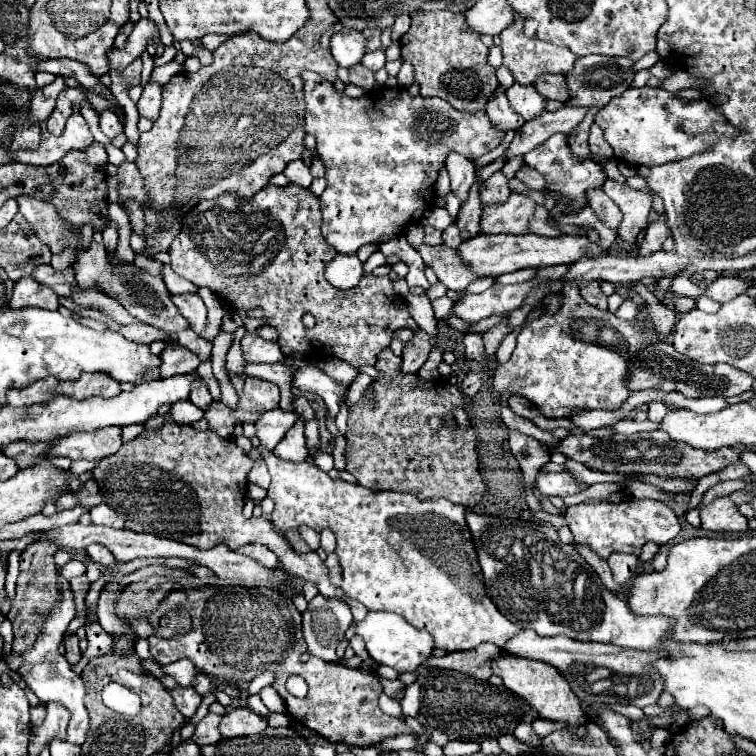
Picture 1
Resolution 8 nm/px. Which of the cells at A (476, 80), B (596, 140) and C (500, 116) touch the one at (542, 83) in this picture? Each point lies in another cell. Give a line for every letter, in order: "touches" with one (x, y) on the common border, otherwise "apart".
A: apart
B: apart
C: apart

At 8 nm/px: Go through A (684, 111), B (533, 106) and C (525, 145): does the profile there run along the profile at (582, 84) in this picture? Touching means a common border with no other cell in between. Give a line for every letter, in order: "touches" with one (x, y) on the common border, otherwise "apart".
A: touches (613, 98)
B: apart
C: touches (576, 105)

